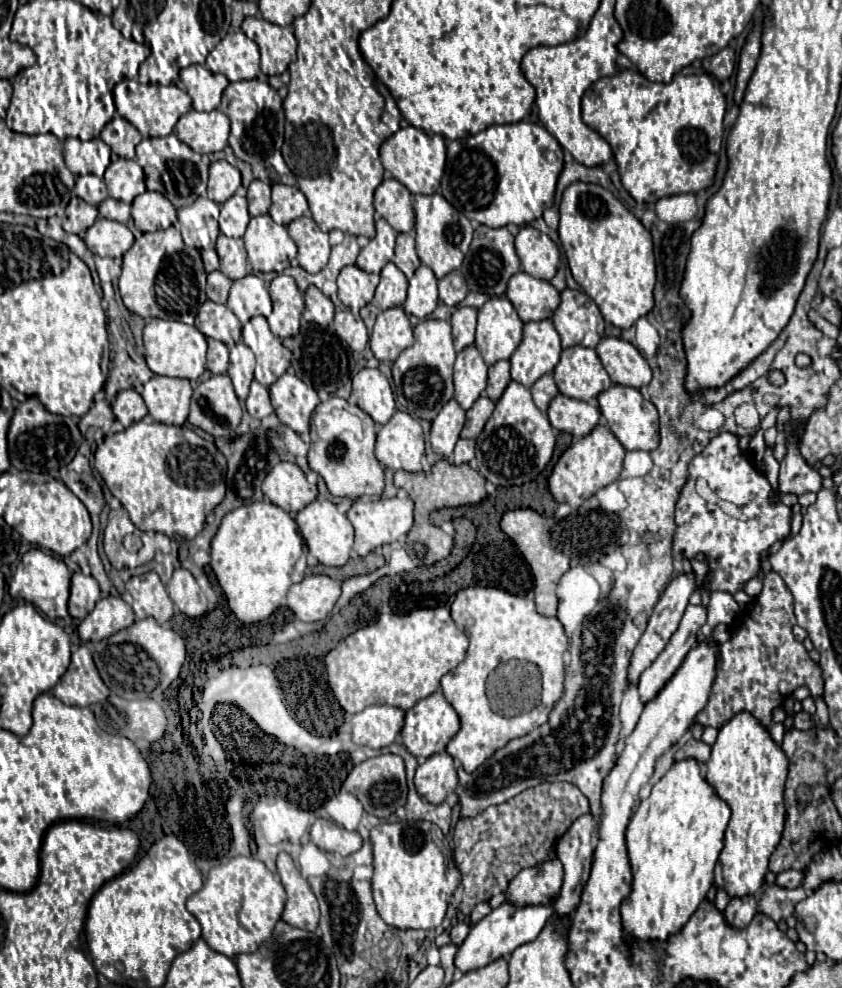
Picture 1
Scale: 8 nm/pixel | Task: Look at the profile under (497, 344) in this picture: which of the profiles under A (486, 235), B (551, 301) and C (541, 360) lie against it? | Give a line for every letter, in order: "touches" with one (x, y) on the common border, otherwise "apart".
A: touches (497, 296)
B: touches (514, 309)
C: touches (519, 343)

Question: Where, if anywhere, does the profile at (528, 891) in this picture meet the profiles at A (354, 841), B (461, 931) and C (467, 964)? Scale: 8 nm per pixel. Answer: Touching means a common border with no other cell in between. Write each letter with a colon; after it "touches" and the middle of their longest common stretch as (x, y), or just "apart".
A: apart
B: apart
C: touches (528, 904)

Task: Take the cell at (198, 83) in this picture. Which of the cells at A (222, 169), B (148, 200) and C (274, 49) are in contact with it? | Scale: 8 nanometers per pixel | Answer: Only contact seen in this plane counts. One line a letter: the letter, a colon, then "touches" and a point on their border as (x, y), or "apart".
A: apart
B: apart
C: apart

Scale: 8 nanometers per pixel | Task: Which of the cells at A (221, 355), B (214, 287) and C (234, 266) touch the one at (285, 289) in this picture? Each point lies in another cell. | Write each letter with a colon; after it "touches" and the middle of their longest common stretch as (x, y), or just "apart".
A: apart
B: apart
C: apart

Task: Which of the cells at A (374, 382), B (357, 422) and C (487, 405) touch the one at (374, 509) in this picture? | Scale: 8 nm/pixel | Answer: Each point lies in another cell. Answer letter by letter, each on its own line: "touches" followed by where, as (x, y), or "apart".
A: apart
B: touches (367, 496)
C: apart

